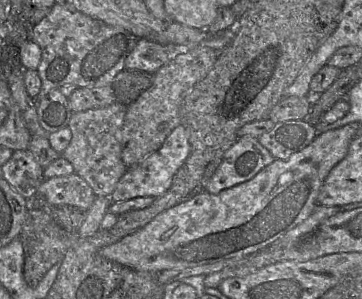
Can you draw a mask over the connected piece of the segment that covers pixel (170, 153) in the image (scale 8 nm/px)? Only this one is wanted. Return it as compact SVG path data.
M178 125L165 139L163 145L136 165L128 168L110 195L112 202L122 202L132 198L149 196L158 198L172 185L173 177L184 164L191 152L188 131L185 125Z

